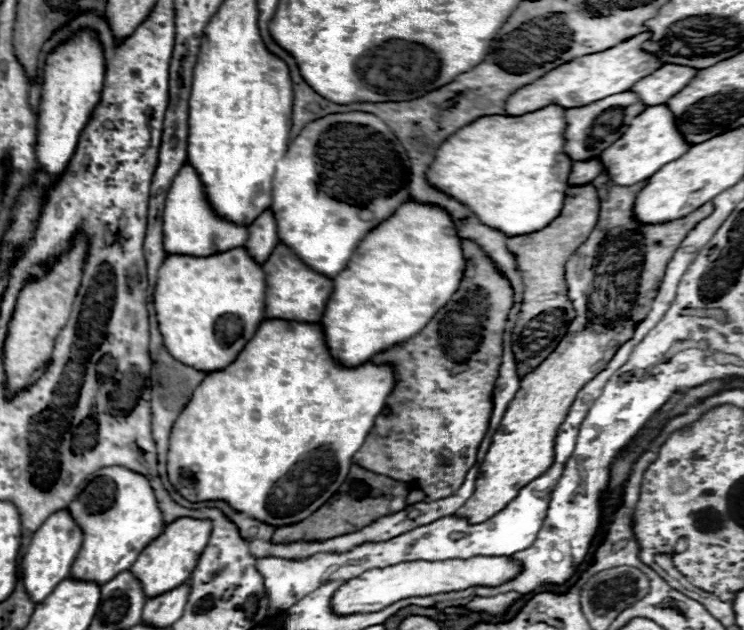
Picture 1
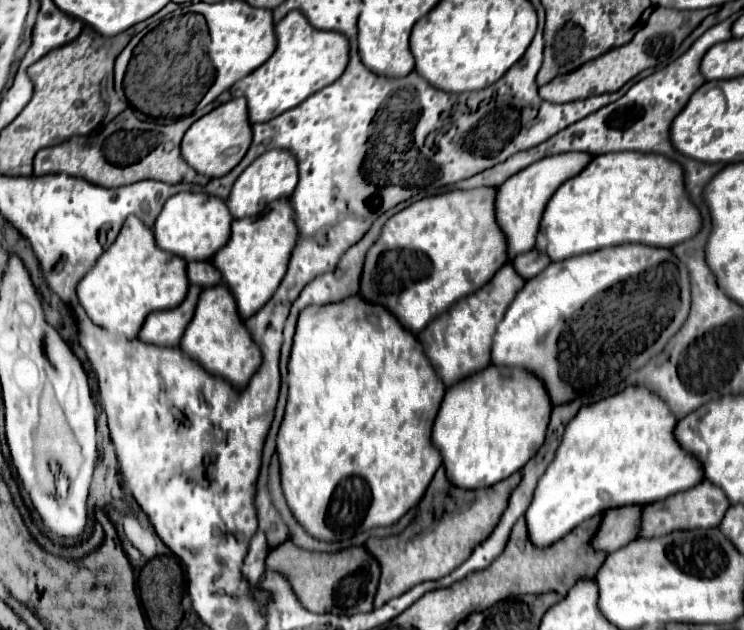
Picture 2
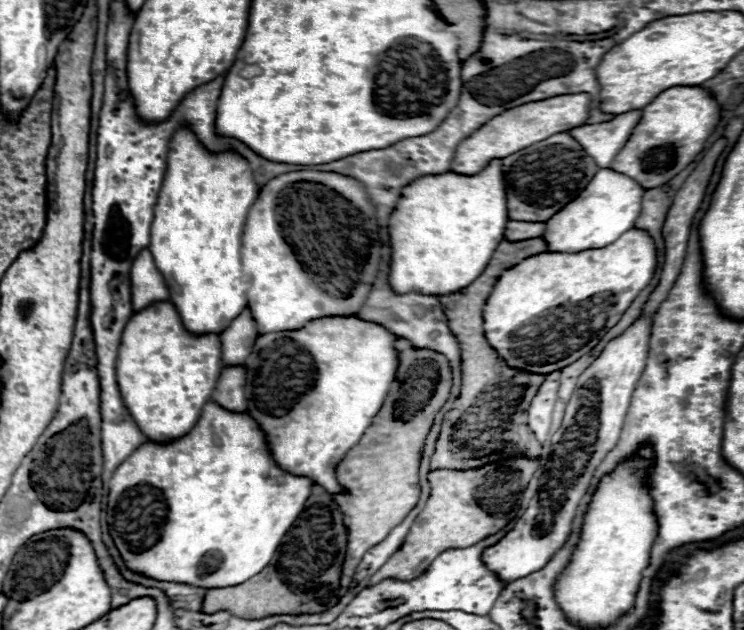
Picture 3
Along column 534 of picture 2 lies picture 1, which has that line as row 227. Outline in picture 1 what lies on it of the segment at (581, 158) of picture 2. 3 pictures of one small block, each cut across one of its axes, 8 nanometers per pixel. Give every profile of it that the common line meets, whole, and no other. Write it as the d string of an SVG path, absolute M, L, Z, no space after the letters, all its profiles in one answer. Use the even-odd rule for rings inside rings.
M184 164L168 190L168 200L164 204L164 250L180 256L212 256L232 248L244 246L248 230L214 216L206 202L206 194L200 186L200 178L190 164Z

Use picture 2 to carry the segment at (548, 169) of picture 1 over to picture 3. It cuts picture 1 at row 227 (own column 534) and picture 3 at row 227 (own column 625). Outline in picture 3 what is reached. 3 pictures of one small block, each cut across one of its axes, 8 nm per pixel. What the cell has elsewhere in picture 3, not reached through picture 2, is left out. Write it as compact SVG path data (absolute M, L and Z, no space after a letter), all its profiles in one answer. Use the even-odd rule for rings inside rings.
M492 160L484 172L476 176L456 176L456 172L444 172L436 176L422 176L410 186L402 188L402 196L390 216L390 244L392 244L392 262L388 282L396 292L422 292L422 294L450 294L456 292L480 272L484 272L490 262L496 246L504 238L504 228L508 222L508 208L504 196L504 176L502 160Z

